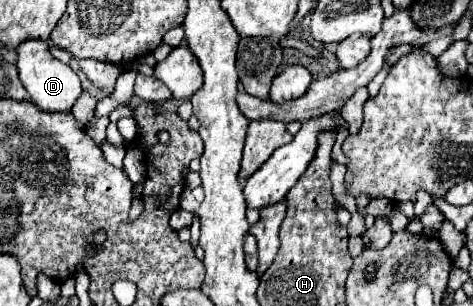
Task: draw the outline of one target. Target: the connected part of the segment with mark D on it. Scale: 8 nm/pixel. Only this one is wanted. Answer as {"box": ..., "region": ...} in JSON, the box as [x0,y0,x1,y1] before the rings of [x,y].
{"box":[17,39,83,111],"region":[[[37,39],[23,41],[17,47],[17,69],[23,87],[29,91],[33,103],[43,111],[71,111],[77,97],[83,93],[77,73],[69,65],[55,59],[49,51],[49,43],[45,41],[37,41]]]}

